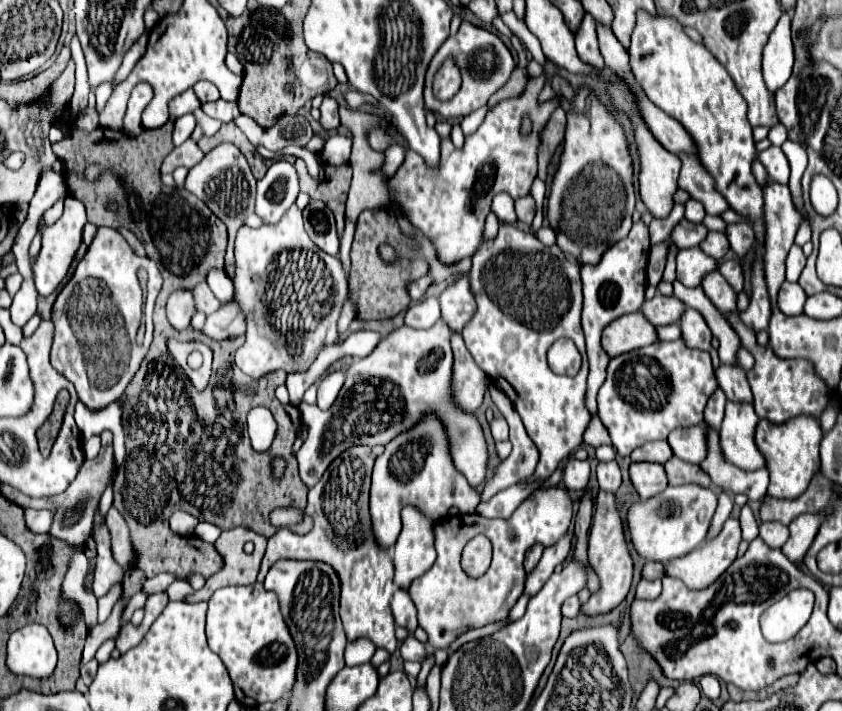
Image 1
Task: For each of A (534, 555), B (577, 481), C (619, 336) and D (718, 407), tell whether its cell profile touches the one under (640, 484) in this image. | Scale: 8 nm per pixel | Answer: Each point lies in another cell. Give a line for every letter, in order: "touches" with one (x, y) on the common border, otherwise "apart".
A: apart
B: apart
C: apart
D: apart

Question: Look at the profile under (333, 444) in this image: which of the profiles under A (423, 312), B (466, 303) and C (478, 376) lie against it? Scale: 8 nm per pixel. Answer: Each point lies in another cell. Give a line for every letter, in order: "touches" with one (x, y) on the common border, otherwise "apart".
A: touches (422, 328)
B: touches (446, 323)
C: touches (451, 380)

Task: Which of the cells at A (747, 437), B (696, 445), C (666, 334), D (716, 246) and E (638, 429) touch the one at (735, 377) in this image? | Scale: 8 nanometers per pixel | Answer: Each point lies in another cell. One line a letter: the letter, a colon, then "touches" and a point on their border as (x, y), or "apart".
A: touches (740, 402)
B: apart
C: apart
D: apart
E: touches (716, 378)

